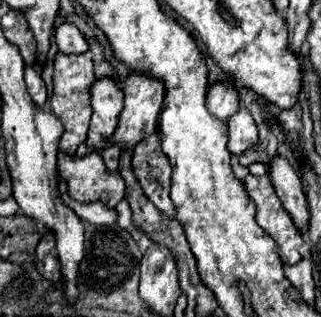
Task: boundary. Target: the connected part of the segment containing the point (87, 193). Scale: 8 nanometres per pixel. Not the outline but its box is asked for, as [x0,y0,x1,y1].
[58,152,126,208]

